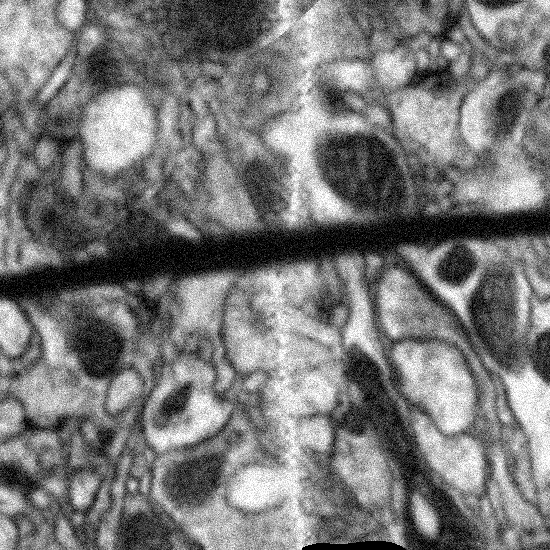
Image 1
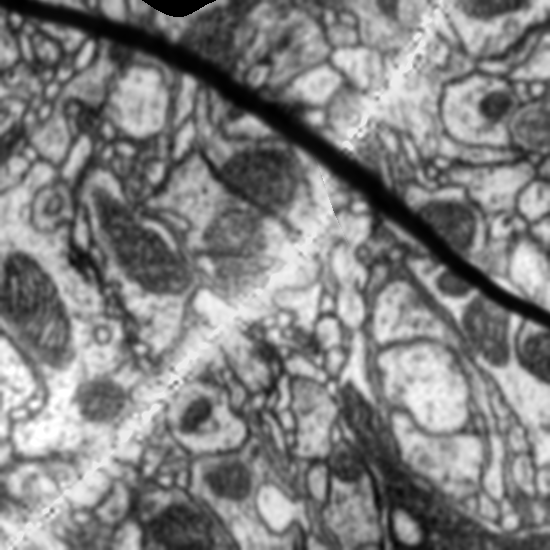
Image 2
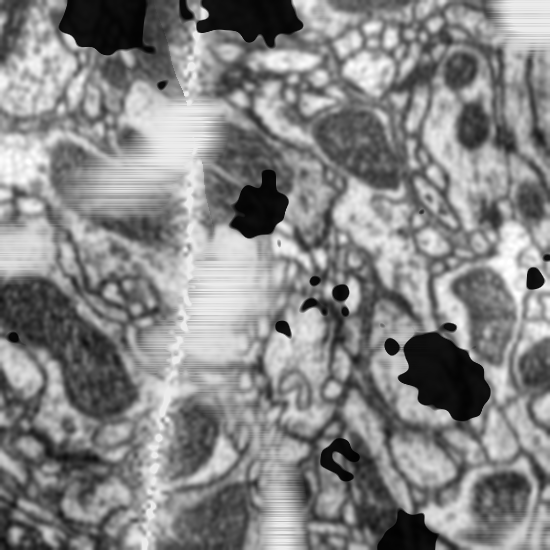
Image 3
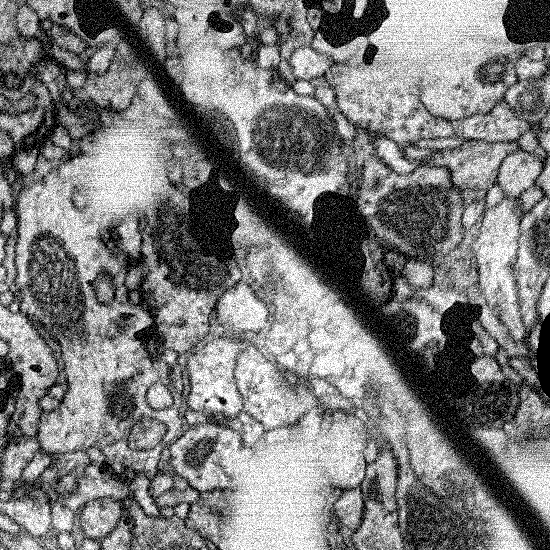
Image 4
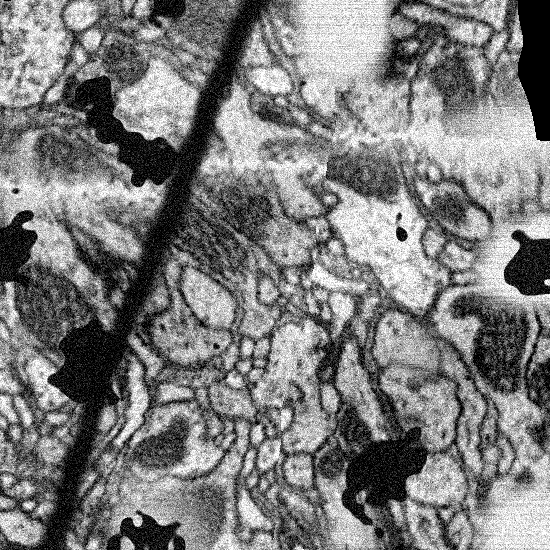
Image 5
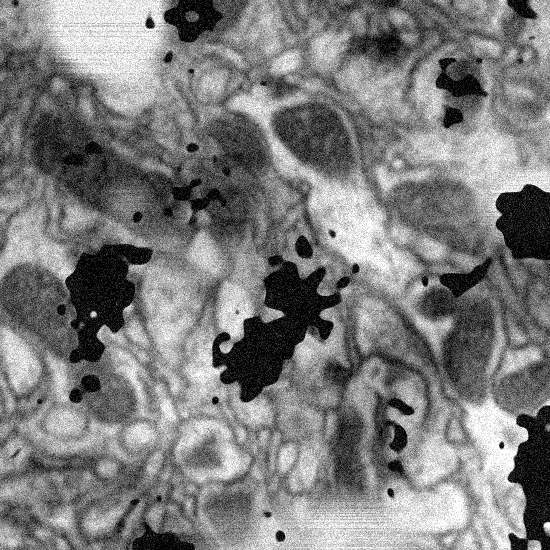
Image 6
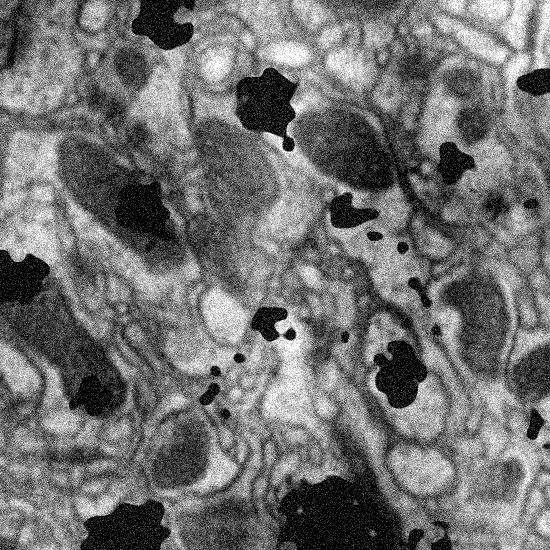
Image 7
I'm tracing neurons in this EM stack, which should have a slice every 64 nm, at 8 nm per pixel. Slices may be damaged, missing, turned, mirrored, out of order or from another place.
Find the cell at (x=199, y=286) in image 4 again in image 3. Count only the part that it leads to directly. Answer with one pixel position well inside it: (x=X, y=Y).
(x=130, y=228)

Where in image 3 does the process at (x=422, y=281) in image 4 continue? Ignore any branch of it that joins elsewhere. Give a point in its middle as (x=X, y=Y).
(x=432, y=244)

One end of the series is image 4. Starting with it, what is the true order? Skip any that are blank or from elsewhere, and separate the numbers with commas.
4, 2, 1, 6, 5, 7, 3

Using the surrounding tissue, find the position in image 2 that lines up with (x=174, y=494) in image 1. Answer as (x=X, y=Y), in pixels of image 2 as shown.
(x=215, y=491)

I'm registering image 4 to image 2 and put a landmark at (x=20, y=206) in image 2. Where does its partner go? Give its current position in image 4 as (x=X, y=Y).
(x=54, y=196)

